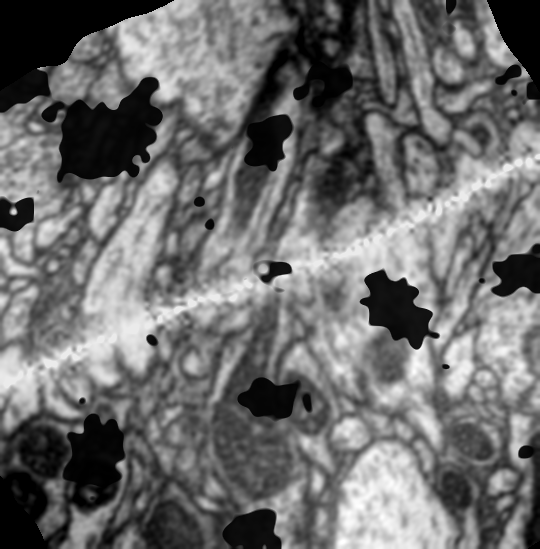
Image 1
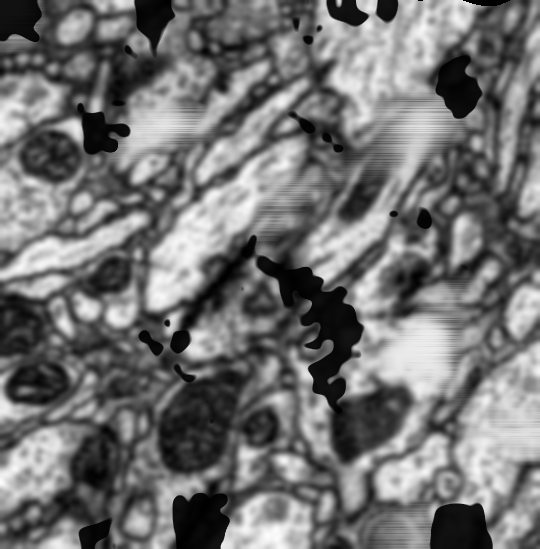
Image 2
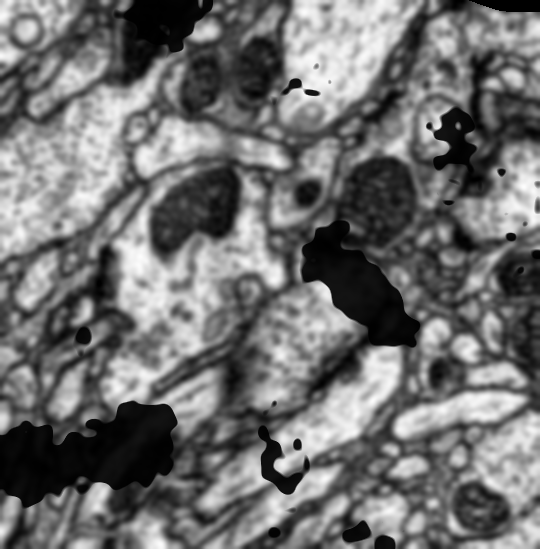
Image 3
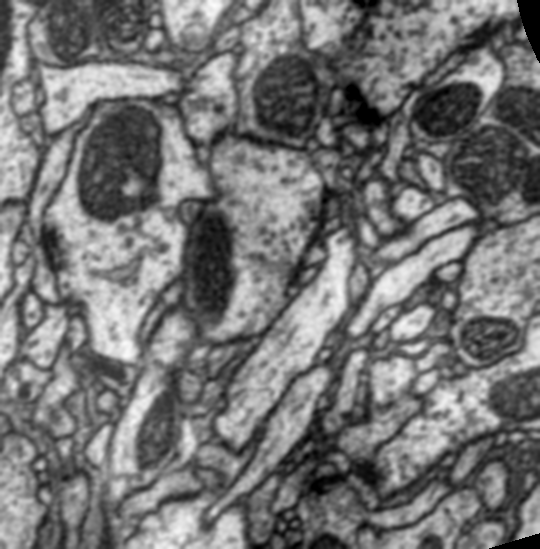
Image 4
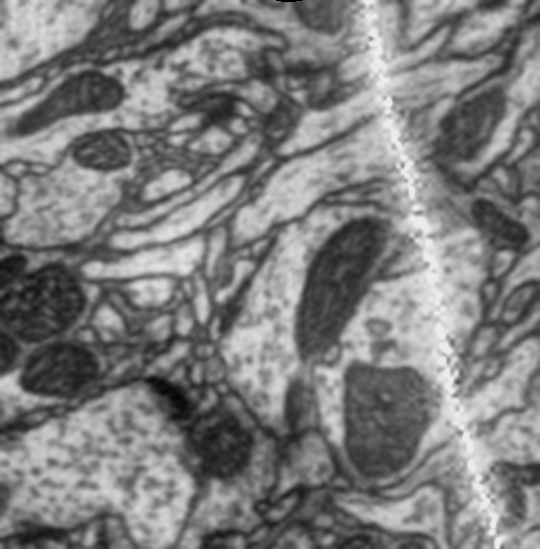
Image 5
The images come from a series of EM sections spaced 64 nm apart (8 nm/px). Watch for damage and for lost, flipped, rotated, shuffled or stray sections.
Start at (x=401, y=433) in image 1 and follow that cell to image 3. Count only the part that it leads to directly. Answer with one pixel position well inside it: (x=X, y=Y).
(x=263, y=115)

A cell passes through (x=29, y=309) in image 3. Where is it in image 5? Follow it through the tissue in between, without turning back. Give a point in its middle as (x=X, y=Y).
(x=506, y=393)

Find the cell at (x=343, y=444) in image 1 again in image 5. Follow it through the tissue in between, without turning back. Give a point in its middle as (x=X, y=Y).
(x=425, y=511)

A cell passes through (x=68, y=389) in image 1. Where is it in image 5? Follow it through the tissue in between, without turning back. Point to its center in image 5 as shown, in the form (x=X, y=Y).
(x=154, y=292)

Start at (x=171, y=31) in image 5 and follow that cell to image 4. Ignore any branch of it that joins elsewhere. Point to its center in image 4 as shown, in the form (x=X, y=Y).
(x=469, y=455)

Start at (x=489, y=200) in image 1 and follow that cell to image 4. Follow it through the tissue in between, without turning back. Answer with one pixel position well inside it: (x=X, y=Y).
(x=19, y=249)

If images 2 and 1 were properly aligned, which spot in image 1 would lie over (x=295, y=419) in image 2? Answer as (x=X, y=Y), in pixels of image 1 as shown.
(x=330, y=381)

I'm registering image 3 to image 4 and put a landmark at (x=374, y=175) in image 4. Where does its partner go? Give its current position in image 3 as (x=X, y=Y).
(x=436, y=310)

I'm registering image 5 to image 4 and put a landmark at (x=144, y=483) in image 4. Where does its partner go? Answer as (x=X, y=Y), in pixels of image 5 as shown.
(x=491, y=88)

